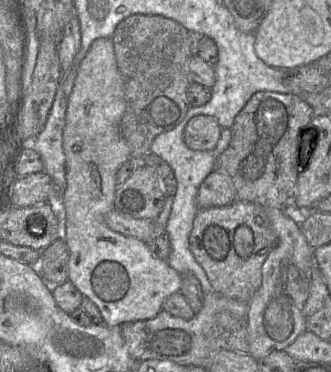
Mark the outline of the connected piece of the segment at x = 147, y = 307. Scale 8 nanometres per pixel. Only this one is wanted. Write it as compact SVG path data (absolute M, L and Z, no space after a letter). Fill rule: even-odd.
M111 38L96 39L78 68L68 98L63 131L67 183L59 196L66 214L62 238L69 252L68 281L98 307L103 323L110 327L154 318L162 310L165 299L179 292L182 284L181 275L167 261L154 256L145 242L113 231L105 222L106 214L115 209L117 172L131 157L129 146L121 133L125 109L124 79L117 66L113 41Z

